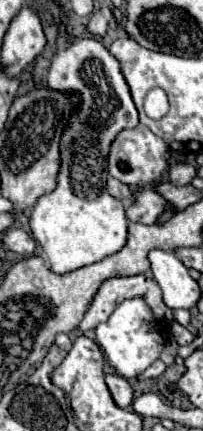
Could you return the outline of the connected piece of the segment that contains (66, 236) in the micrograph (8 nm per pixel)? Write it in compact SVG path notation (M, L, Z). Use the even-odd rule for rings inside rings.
M60 25L58 51L52 59L48 81L50 81L48 87L54 91L80 95L80 107L70 113L68 125L64 127L60 137L60 171L56 179L56 189L52 193L42 195L30 213L30 229L34 239L44 249L50 269L62 275L72 269L80 269L84 265L96 263L106 255L120 251L126 245L128 221L126 221L124 205L106 191L108 151L114 137L122 129L138 125L138 111L128 93L128 85L124 85L124 75L120 73L120 63L116 61L116 57L112 57L110 51L96 39L88 39L88 37L68 39L64 25Z

